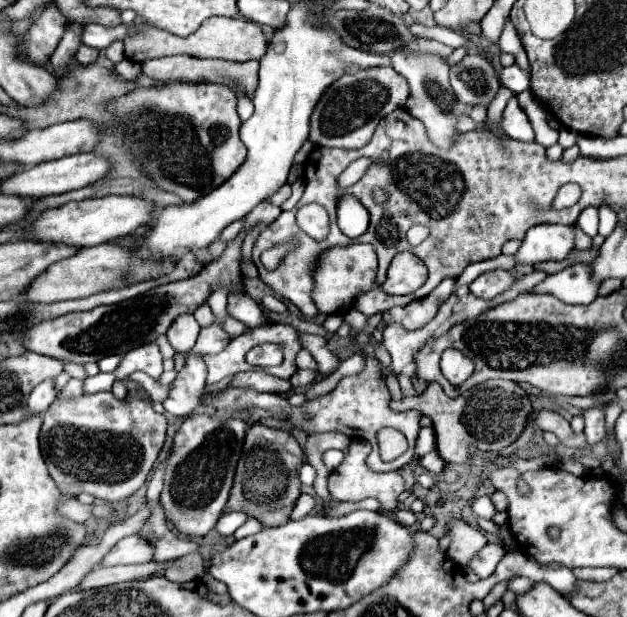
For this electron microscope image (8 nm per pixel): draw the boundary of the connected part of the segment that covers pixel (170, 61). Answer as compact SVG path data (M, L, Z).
M170 56L170 58L158 58L147 60L141 63L142 70L160 80L178 80L178 82L216 82L232 88L234 92L242 92L246 96L252 96L258 86L258 60L248 60L248 62L228 62L228 60L202 60L194 56Z

